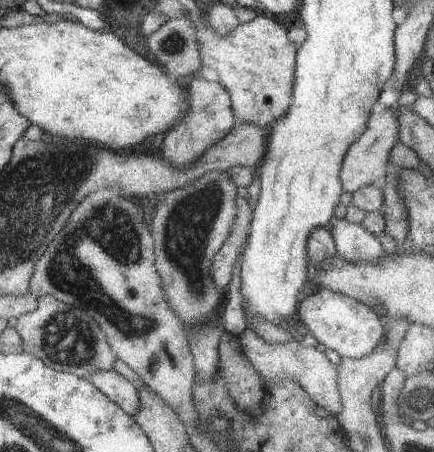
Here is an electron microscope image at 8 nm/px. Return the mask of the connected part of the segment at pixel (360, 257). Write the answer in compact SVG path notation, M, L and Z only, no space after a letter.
M337 219L331 223L328 230L334 238L338 255L346 262L376 264L387 255L378 238L366 232L359 224Z

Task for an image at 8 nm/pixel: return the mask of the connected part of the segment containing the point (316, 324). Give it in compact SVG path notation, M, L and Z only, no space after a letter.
M320 288L314 294L308 294L300 306L298 306L298 316L300 321L308 327L311 334L318 343L328 349L332 349L341 358L360 359L368 356L384 343L386 334L386 322L383 321L372 308L326 288Z

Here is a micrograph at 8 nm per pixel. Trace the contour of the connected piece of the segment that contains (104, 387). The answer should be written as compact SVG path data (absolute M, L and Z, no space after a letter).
M96 370L87 380L109 400L118 404L129 416L140 408L138 390L124 376L113 370Z

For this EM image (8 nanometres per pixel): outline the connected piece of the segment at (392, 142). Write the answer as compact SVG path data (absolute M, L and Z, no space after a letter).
M395 107L384 112L372 113L368 120L366 132L360 136L349 148L340 172L340 182L344 192L354 194L364 186L372 186L380 178L385 178L391 169L389 151L398 144L398 120L394 114Z

